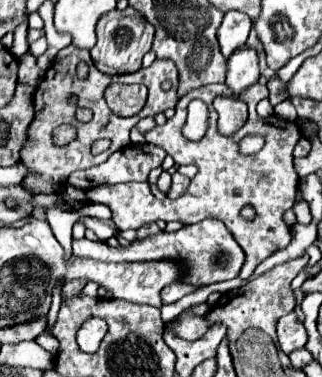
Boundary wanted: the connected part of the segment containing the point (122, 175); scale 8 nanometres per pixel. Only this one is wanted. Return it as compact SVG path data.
M130 144L116 150L104 164L70 174L68 184L90 190L100 184L120 184L120 182L146 182L150 170L162 166L166 152L152 144Z

